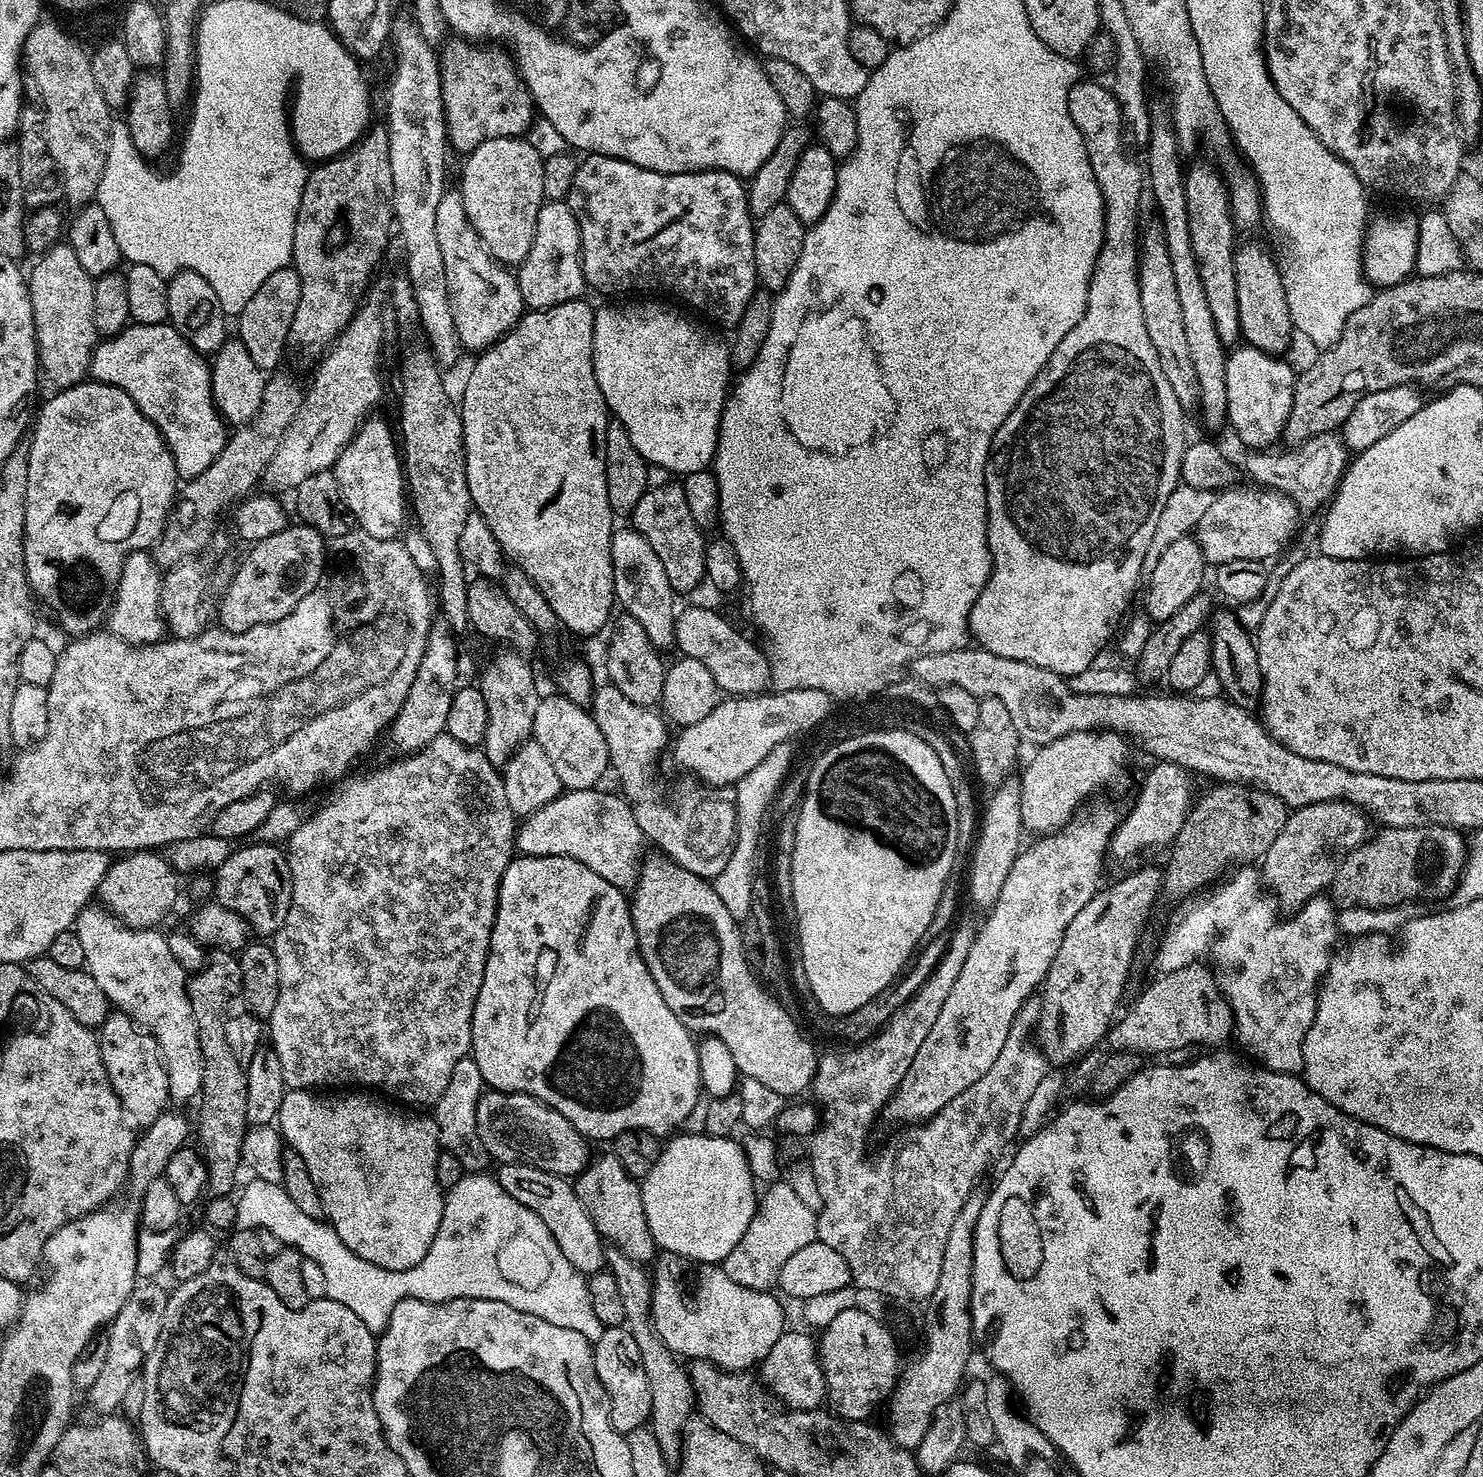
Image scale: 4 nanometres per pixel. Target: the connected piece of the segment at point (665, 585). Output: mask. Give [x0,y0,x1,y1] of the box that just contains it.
[610,526,678,649]

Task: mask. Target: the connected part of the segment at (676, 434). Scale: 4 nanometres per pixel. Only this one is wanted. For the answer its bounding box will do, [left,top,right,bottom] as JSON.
[594,304,734,476]

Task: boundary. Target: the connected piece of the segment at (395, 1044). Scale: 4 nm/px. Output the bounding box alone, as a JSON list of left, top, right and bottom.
[266,734,518,1106]

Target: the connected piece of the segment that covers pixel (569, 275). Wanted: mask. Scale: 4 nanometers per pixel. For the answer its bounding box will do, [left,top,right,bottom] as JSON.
[518,200,585,309]

